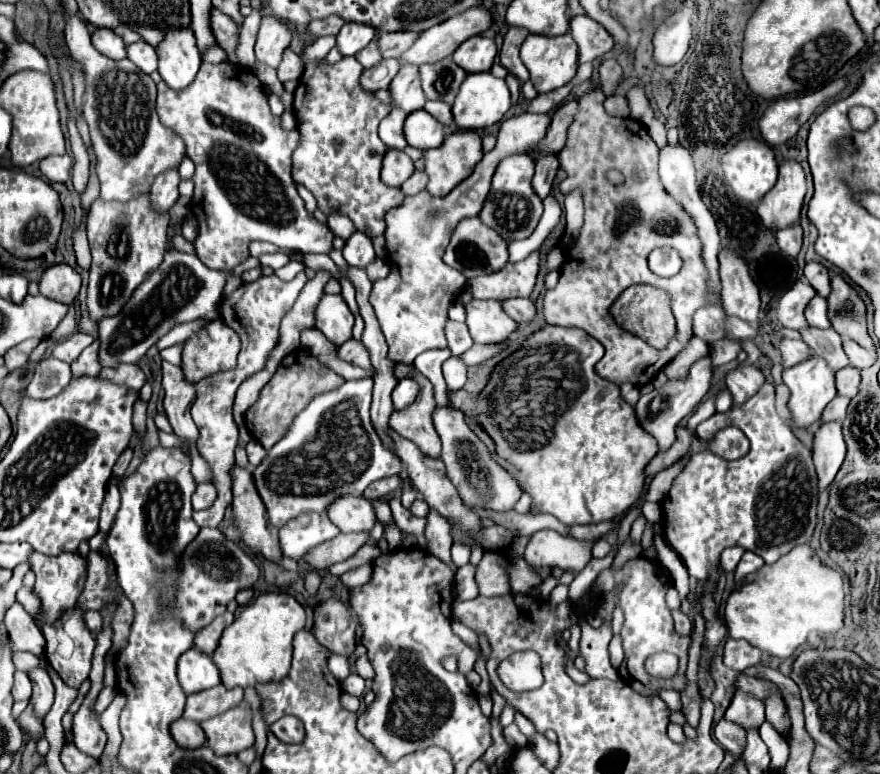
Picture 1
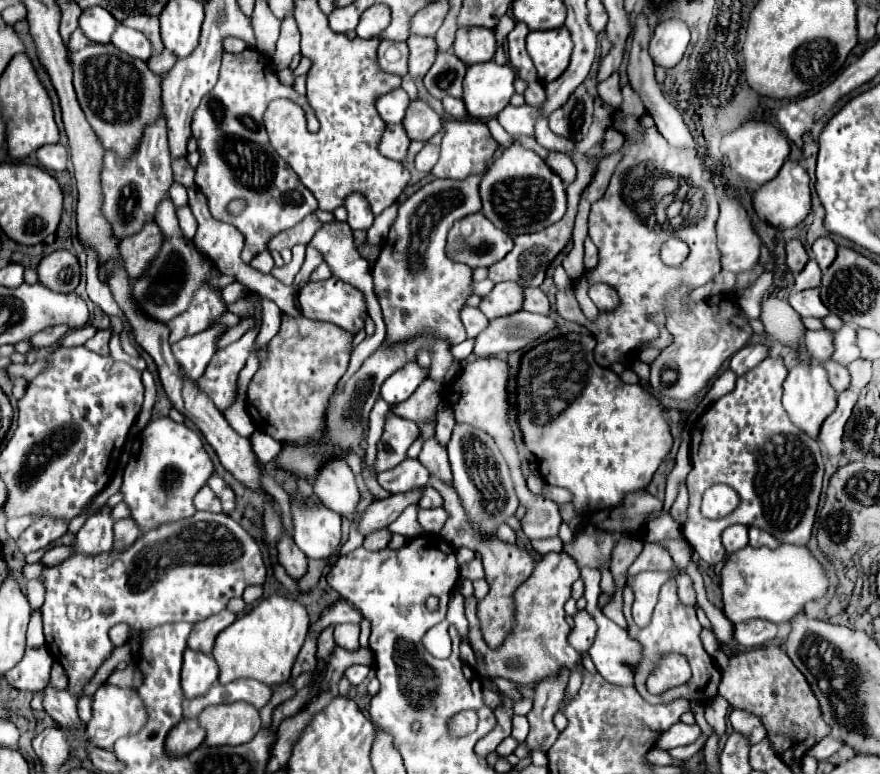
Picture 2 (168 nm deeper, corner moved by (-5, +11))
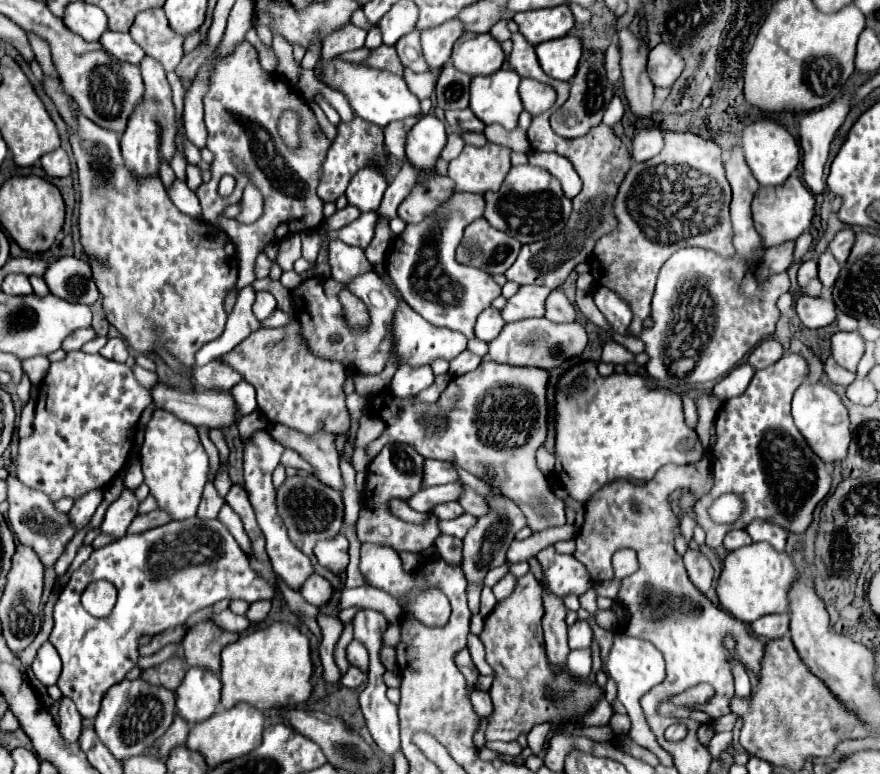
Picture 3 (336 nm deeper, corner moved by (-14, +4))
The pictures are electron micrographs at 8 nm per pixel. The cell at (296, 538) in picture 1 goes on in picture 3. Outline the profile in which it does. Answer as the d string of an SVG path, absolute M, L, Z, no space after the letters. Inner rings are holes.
M340 532L332 540L320 540L314 546L314 554L322 566L338 574L348 566L348 546L348 538L344 536L344 532Z

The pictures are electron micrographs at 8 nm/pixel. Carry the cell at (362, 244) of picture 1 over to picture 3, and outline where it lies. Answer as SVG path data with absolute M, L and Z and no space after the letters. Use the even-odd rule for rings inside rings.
M364 168L352 178L350 186L346 188L348 204L356 206L362 214L378 212L386 186L388 186L388 182L386 182L384 172L380 172L376 168Z

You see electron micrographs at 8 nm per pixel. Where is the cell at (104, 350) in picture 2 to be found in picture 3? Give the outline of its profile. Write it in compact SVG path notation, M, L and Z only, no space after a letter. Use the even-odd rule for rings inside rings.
M110 338L108 344L100 350L100 354L108 360L114 360L114 362L126 362L126 358L130 356L122 338Z

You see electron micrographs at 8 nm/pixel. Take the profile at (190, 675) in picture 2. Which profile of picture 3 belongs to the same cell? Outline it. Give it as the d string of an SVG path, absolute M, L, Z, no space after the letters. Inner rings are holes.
M192 666L188 668L182 684L176 690L176 708L188 722L208 720L220 704L222 682L220 676L208 668Z

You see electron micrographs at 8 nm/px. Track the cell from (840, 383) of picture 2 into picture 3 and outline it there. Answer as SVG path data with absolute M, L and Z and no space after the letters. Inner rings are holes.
M828 358L826 360L826 364L824 364L824 372L828 374L828 378L830 378L830 382L834 382L834 384L840 384L840 386L850 386L852 382L854 382L854 378L856 378L856 374L854 372L848 372L848 370L844 370L844 368L840 368L832 358Z

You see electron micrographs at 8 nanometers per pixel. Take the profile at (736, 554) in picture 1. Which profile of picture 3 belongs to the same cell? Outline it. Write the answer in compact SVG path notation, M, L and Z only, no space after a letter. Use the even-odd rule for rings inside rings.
M732 530L732 532L728 532L726 534L726 538L724 538L724 548L726 550L738 550L738 548L742 548L742 546L748 546L748 544L752 544L752 538L748 536L748 532L746 530Z

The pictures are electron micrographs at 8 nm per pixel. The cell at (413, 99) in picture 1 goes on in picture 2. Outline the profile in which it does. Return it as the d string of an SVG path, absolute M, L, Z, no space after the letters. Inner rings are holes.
M411 35L407 39L409 43L409 75L413 79L417 77L423 77L433 61L435 61L435 55L437 55L437 45L435 45L435 37L421 37L421 35Z

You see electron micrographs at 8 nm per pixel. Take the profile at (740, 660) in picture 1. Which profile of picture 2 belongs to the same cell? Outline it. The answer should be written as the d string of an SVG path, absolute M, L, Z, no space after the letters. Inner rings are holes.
M755 619L755 621L735 625L737 643L745 645L749 649L769 643L775 637L775 633L777 633L777 625L771 621L763 621L763 619Z

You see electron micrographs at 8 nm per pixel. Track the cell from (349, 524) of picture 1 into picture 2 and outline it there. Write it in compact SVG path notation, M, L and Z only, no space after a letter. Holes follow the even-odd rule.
M333 457L319 469L313 491L319 501L337 511L339 515L355 515L359 503L359 491L355 485L353 471L343 457Z

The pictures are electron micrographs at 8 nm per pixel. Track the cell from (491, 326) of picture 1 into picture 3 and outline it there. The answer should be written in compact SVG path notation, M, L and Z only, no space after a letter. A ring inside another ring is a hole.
M520 286L520 290L508 298L500 314L506 322L544 316L544 300L548 294L550 290L544 286Z

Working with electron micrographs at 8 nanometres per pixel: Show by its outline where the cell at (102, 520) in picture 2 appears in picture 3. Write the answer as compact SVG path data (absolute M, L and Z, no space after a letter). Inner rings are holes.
M124 490L120 494L120 498L108 506L104 522L100 526L102 534L110 534L116 540L122 538L136 514L138 514L138 500L136 500L134 492Z

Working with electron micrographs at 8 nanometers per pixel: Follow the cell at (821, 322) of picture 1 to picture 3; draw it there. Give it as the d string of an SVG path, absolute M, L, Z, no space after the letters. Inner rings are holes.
M802 294L796 300L796 314L806 328L824 328L836 320L836 308L830 298Z

